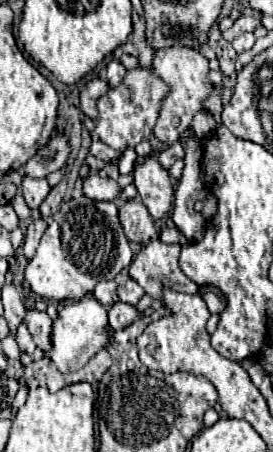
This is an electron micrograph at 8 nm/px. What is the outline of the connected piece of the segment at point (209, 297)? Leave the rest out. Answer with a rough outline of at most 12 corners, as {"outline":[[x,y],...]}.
{"outline":[[213,291],[201,293],[211,313],[221,313],[221,299]]}

